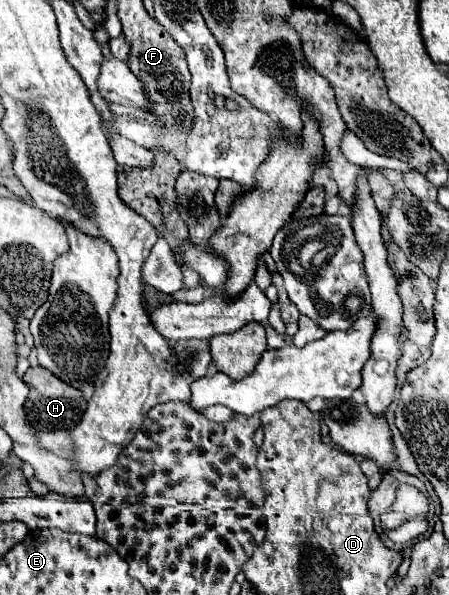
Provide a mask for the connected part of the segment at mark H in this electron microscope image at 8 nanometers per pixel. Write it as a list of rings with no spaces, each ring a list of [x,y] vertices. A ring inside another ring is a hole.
[[[30,367],[24,375],[24,383],[30,389],[28,399],[24,403],[24,413],[36,431],[70,431],[80,421],[86,409],[86,399],[82,397],[82,391],[60,381],[44,367]]]

